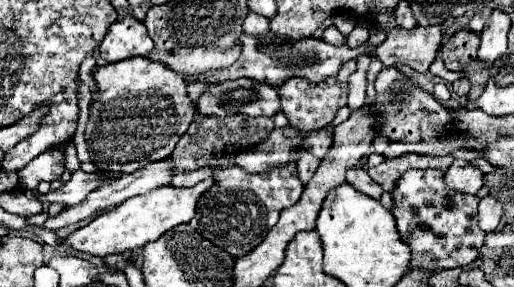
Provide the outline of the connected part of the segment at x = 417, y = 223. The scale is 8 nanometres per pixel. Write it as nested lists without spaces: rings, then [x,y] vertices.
[[[409,169],[407,173],[403,173],[403,177],[399,177],[397,187],[391,191],[391,197],[393,197],[391,213],[395,215],[399,237],[411,247],[409,269],[429,269],[429,271],[455,269],[455,267],[465,267],[479,257],[479,249],[483,247],[483,239],[487,235],[477,225],[479,197],[467,193],[455,193],[451,187],[447,187],[441,169]]]

